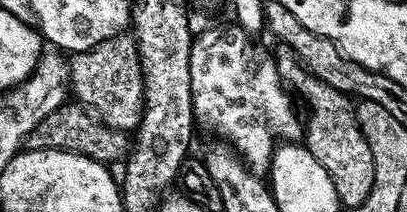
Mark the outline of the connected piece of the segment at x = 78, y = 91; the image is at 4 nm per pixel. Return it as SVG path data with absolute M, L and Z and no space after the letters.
M119 33L85 53L71 54L68 83L71 96L79 104L87 105L110 127L132 131L139 125L144 110L144 76L135 36Z

